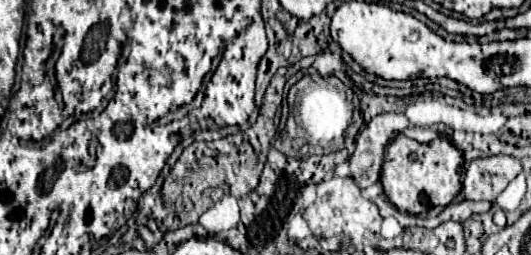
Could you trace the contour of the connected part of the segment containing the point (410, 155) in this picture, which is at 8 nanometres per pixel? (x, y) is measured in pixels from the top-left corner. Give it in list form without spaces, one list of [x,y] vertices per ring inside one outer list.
[[[398,135],[386,151],[380,183],[384,187],[384,195],[398,211],[426,215],[434,207],[446,207],[452,203],[452,199],[460,193],[462,173],[464,157],[446,137],[420,143],[406,135]]]

